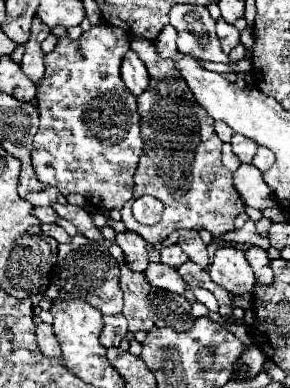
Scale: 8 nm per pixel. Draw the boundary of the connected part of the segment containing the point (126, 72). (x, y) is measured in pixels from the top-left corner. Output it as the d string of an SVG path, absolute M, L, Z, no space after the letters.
M133 51L125 53L123 63L121 63L121 79L133 95L143 93L143 89L149 85L149 73L143 61L137 57L137 53Z

